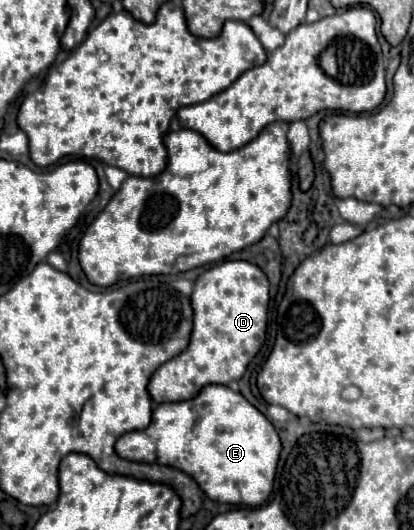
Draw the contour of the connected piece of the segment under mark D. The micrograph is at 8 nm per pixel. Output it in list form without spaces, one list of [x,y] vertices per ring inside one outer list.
[[[225,260],[205,270],[191,294],[191,306],[195,310],[191,342],[179,356],[165,362],[151,376],[149,394],[153,402],[193,400],[207,384],[239,380],[265,342],[267,304],[269,280],[259,266],[245,260]]]

